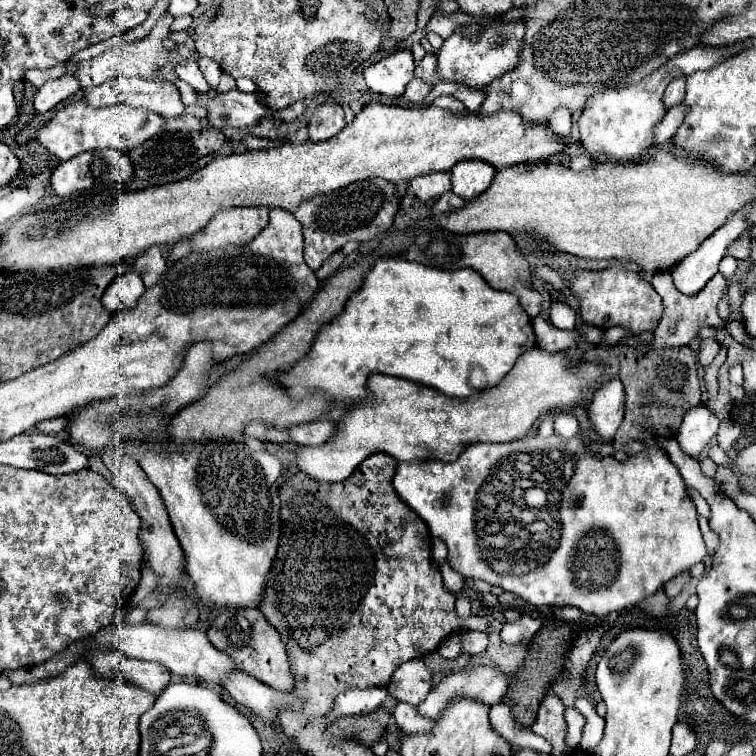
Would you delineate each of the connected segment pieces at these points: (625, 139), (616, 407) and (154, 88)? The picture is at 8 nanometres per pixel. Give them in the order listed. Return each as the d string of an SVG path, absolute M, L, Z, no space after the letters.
M715 46L715 48L691 48L689 52L681 52L667 60L663 68L655 70L653 74L645 76L641 82L633 86L623 88L607 88L593 96L593 100L587 102L587 108L583 110L583 116L579 120L579 132L581 132L581 144L591 156L607 156L615 162L627 162L639 158L643 150L651 146L653 140L653 128L655 124L665 116L663 108L663 90L675 76L689 76L697 70L707 70L715 64L721 64L735 52L735 46Z
M615 378L595 390L593 400L589 404L587 412L591 420L591 430L605 442L615 436L623 420L623 396L623 384L619 378Z
M117 76L117 78L111 78L111 80L103 82L101 86L83 88L83 92L85 92L83 98L85 98L87 106L91 106L91 108L101 108L101 106L111 106L115 102L125 102L125 104L131 104L131 106L141 106L141 108L153 110L153 112L161 114L163 118L181 116L183 110L185 110L177 86L171 84L171 82L163 82L163 80L141 80L141 78Z

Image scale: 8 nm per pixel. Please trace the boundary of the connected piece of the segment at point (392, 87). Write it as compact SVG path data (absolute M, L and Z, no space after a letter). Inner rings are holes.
M399 50L387 58L383 58L377 64L371 64L365 70L365 82L367 86L377 92L391 98L397 98L403 94L403 88L413 78L413 54L409 50Z

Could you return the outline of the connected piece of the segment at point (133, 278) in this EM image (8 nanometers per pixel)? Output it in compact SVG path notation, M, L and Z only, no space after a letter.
M129 270L129 272L123 272L119 274L111 284L109 288L105 290L101 302L103 306L115 314L119 310L129 310L129 308L135 308L139 296L145 292L145 286L143 286L143 280L141 276L135 272L135 270Z

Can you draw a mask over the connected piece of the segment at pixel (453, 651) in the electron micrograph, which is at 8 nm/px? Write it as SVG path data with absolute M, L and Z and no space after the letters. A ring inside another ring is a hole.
M464 630L453 632L438 647L437 652L446 659L455 659L462 653L461 636Z

